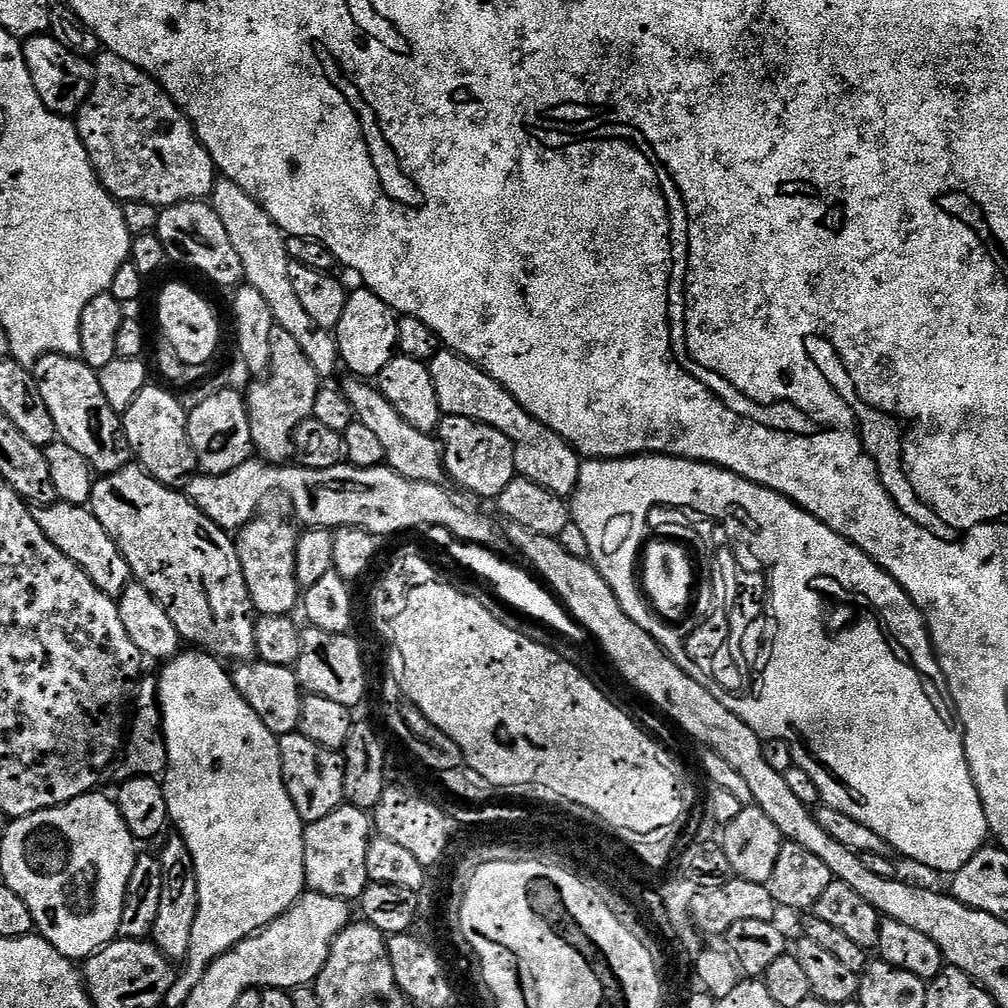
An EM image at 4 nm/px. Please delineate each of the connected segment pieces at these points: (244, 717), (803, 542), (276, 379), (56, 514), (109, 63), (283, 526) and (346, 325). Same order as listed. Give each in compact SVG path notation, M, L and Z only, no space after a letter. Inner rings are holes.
M184 650L180 655L172 657L163 665L158 675L158 699L160 702L160 718L164 721L164 741L168 751L168 767L162 776L168 815L171 823L176 824L175 831L190 846L190 854L194 858L194 866L198 874L198 918L194 918L194 934L192 935L191 963L207 966L213 964L222 954L231 952L236 944L240 944L247 936L261 932L270 922L274 922L286 910L295 906L296 901L306 891L304 874L304 830L305 823L300 819L298 810L294 810L294 802L284 785L284 775L280 765L280 742L277 736L250 710L250 706L238 694L229 669L217 657L209 656L203 650Z
M626 456L623 460L593 460L585 459L580 465L578 486L570 497L570 520L582 530L586 543L590 545L590 560L596 569L606 578L610 590L618 598L622 610L642 626L656 639L661 648L675 660L678 667L684 664L684 654L680 650L680 642L668 630L682 630L686 632L690 626L696 626L704 616L714 614L718 606L726 606L724 614L728 614L728 638L722 652L730 652L732 668L746 680L730 694L729 710L738 714L764 740L781 740L790 746L795 767L806 770L810 778L814 778L814 786L818 786L821 801L834 810L842 810L842 814L850 814L862 826L870 826L878 838L882 838L892 847L893 853L905 856L924 868L933 868L936 872L954 874L974 858L980 849L985 847L989 839L988 819L972 777L972 771L966 758L964 749L964 734L948 692L948 683L940 669L940 661L936 659L936 650L932 646L932 638L928 630L928 623L920 613L913 600L908 597L904 589L892 575L879 568L858 546L854 546L845 536L839 536L830 526L826 526L818 518L814 518L806 510L802 510L793 500L786 499L761 484L754 485L752 494L752 508L750 508L750 522L734 516L736 512L724 510L724 482L726 469L717 464L703 464L700 460L683 460L680 456ZM666 544L678 548L690 568L690 584L688 596L682 604L678 614L668 614L658 606L658 600L648 588L648 576L638 574L638 570L648 568L648 552L652 546Z
M278 327L272 329L272 367L266 378L255 381L252 389L247 389L246 399L248 402L248 417L250 418L250 428L252 430L252 443L259 459L277 466L293 459L292 440L296 437L296 432L300 429L300 423L309 419L314 410L314 400L318 398L318 390L322 387L322 378L310 366L310 358L302 354L302 346L294 342L291 334L286 334L286 330Z
M79 503L45 504L35 509L34 515L42 534L46 534L46 538L50 538L50 542L54 542L54 546L58 546L62 554L66 554L66 558L73 560L92 579L94 586L98 586L98 590L102 590L107 596L119 598L133 579L130 566L110 534L106 534L102 522L98 522L96 515L87 507L80 507Z
M107 50L101 51L100 55L95 57L94 67L96 81L87 102L76 113L74 123L105 190L117 201L150 202L159 209L187 200L211 197L218 179L216 163L196 137L188 117L164 93L164 87L138 66L126 62L126 58L115 56Z
M264 515L253 516L250 523L239 529L242 574L246 578L252 604L260 616L286 616L295 613L302 600L302 589L296 577L296 547L300 541L298 528L291 519Z
M363 286L357 288L357 292L348 292L346 310L342 310L342 322L338 322L334 335L343 367L348 367L353 377L375 378L380 375L382 366L397 355L398 316L378 294Z

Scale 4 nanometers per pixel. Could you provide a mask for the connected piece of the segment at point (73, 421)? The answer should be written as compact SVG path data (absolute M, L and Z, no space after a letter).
M48 352L36 364L31 365L32 377L38 382L38 391L42 394L50 415L54 417L54 426L59 443L71 446L86 458L93 473L107 474L129 467L133 463L134 453L126 438L126 430L121 413L106 402L106 394L102 394L102 382L97 369L85 364L83 359L74 356L63 356L60 352Z

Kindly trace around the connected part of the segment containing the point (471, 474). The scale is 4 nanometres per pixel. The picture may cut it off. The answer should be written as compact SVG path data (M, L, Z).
M444 416L440 421L438 439L442 445L447 479L476 496L494 498L502 494L502 490L506 490L506 486L510 486L518 474L514 462L514 446L510 438L506 438L506 434L494 426L486 426L461 416Z

